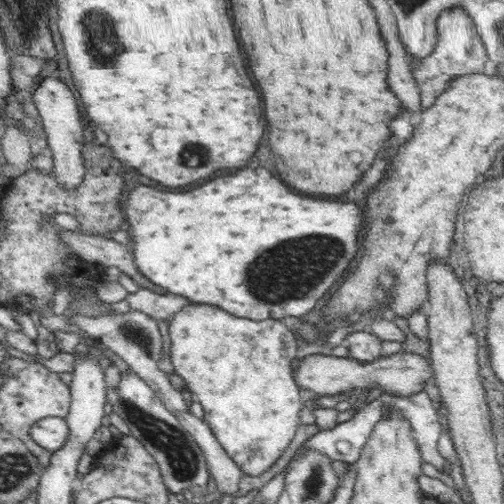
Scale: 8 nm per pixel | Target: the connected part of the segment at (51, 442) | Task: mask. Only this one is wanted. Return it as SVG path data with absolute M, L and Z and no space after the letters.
M53 414L31 428L31 437L35 443L50 452L58 450L67 441L67 436L68 427L64 415Z

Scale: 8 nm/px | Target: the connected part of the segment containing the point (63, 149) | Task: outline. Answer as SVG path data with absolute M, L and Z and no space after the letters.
M46 77L34 94L33 99L42 118L49 142L47 151L55 158L53 174L58 177L58 181L62 185L66 185L68 189L75 189L75 186L82 180L84 172L84 163L80 155L83 145L82 124L80 124L80 112L76 108L76 98L66 87L66 82L62 82L57 77Z

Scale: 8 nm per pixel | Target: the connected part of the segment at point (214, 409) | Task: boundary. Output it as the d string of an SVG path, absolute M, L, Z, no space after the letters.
M208 303L184 306L170 320L170 357L175 372L183 378L202 405L203 420L212 429L222 448L243 474L260 476L268 472L290 448L301 425L303 393L296 384L291 367L298 352L298 341L282 320L252 321L238 318Z

